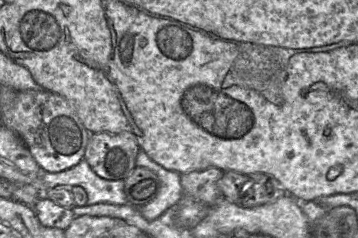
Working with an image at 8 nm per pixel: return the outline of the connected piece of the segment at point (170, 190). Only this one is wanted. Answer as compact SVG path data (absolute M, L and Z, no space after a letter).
M153 160L152 163L155 165L155 169L147 164L144 166L136 164L138 167L152 170L160 180L160 189L157 196L149 203L137 207L142 216L149 221L157 219L184 196L184 190L181 186L181 174L165 169Z

